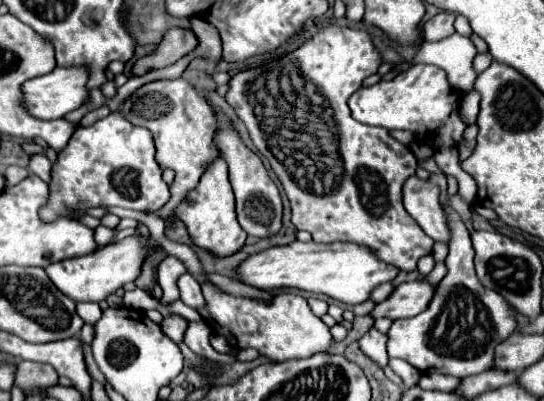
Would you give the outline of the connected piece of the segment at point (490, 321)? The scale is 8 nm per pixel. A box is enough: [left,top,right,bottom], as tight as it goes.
[387,208,517,378]

